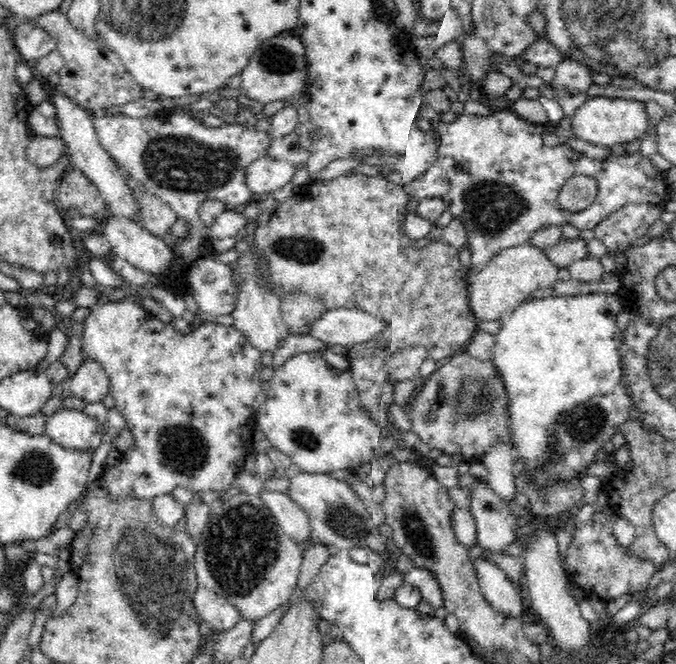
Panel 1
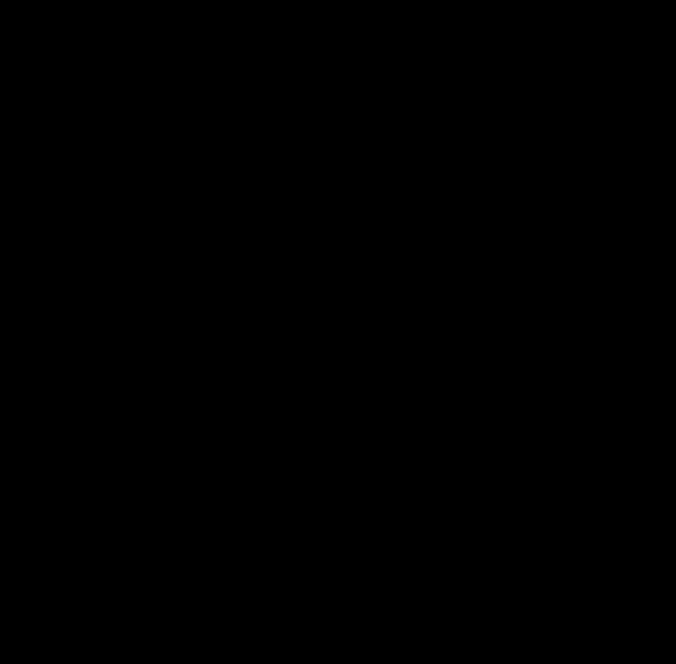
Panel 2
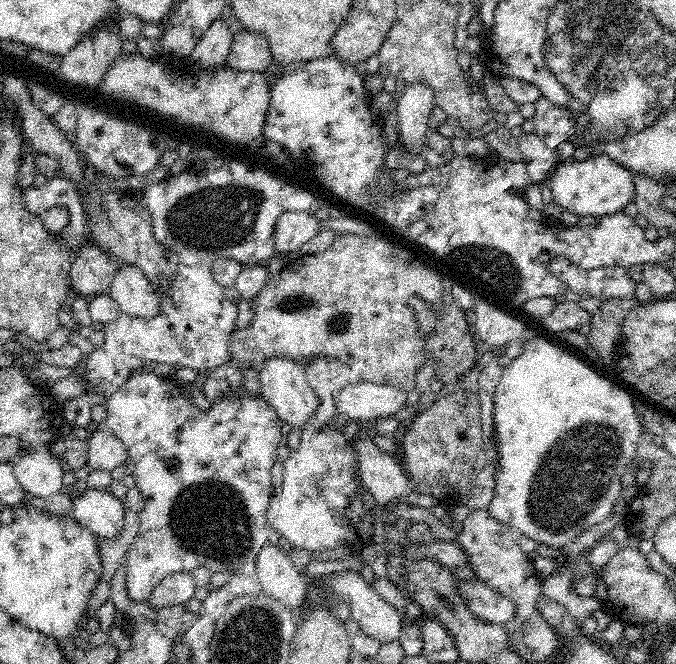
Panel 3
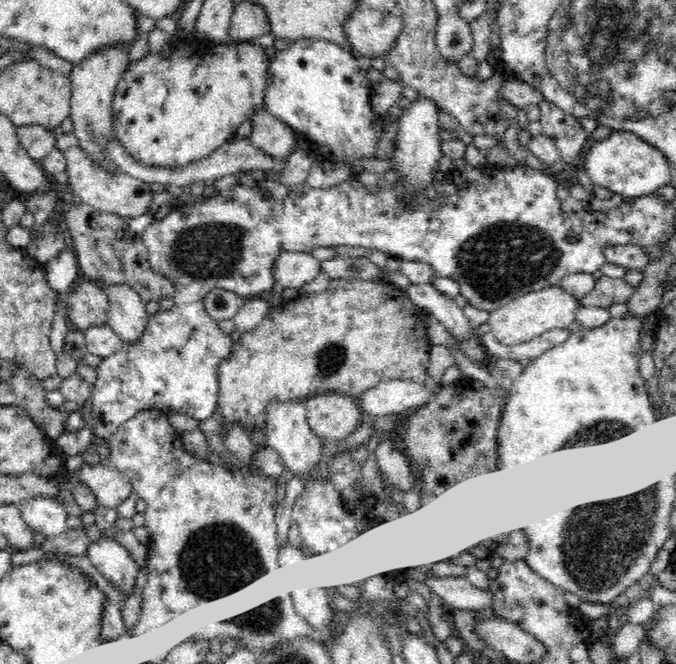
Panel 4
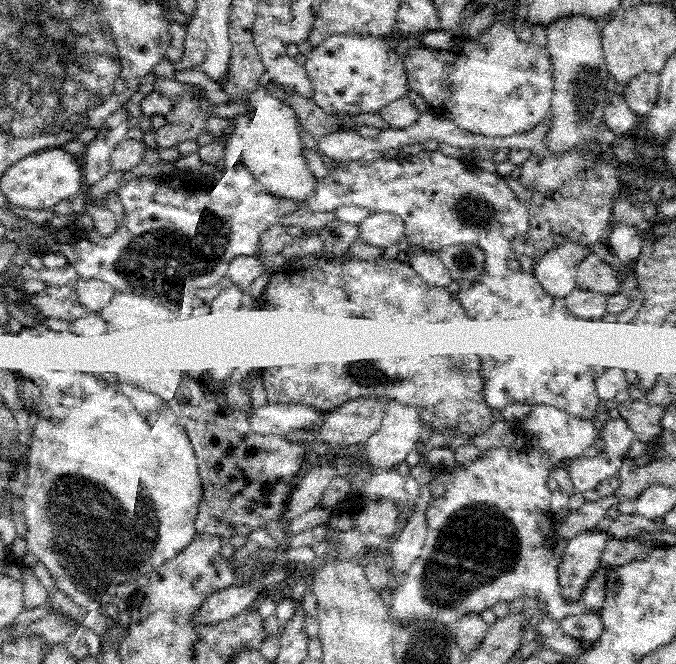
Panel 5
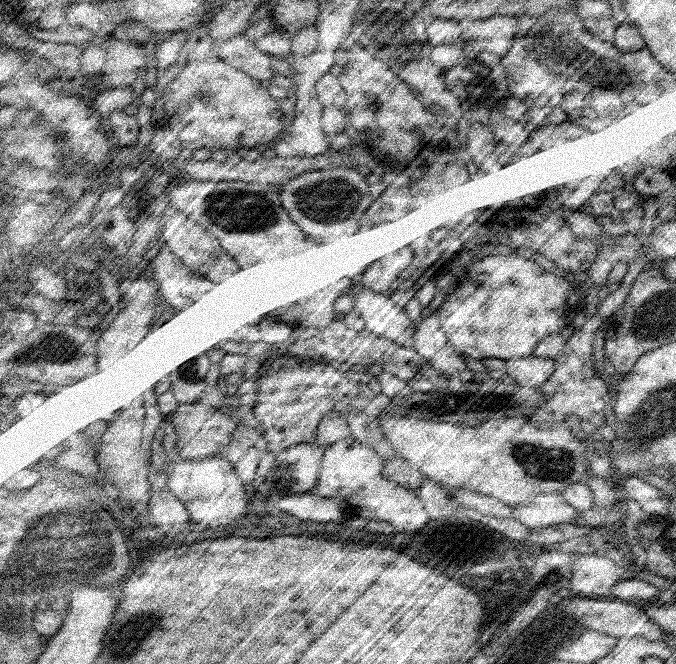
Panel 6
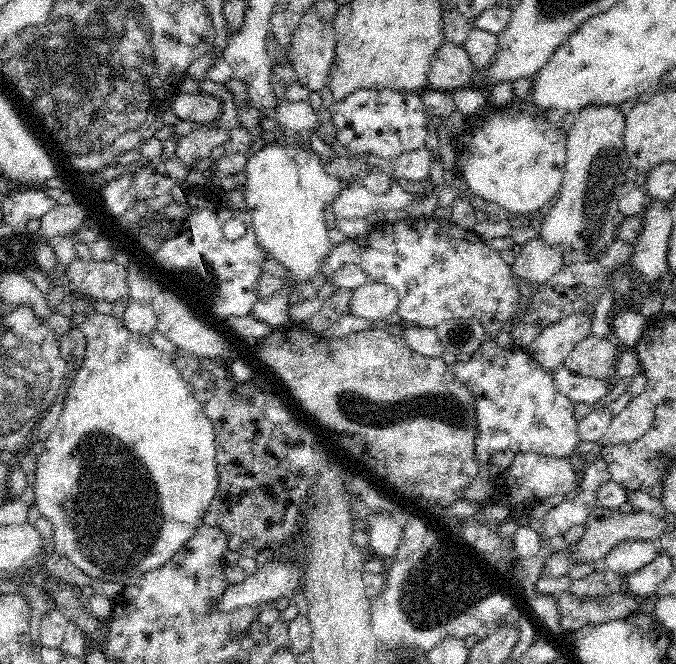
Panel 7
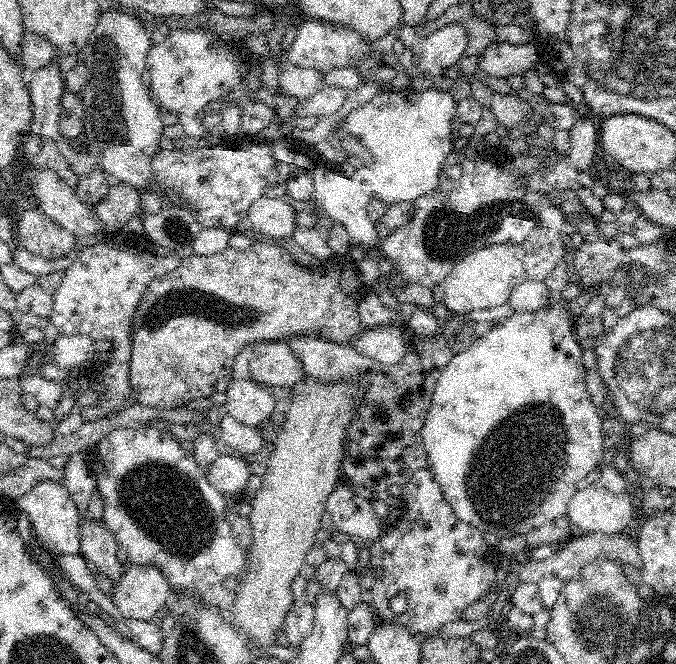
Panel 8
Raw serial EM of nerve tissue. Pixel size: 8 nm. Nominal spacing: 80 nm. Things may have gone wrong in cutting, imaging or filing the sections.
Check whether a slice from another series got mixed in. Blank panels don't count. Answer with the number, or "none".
6

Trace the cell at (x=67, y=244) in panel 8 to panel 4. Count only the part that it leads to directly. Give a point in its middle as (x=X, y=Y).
(x=87, y=305)

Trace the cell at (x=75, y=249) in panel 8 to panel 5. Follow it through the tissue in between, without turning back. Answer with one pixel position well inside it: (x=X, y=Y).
(x=585, y=304)

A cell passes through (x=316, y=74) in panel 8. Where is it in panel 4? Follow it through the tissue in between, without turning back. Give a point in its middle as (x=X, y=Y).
(x=272, y=137)

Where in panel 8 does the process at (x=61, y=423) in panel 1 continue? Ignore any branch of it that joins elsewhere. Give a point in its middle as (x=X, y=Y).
(x=53, y=518)

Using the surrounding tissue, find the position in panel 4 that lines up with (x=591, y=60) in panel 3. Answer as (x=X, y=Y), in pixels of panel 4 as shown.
(x=600, y=62)

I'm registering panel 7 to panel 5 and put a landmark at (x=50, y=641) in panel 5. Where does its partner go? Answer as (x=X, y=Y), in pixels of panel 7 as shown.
(x=45, y=597)

